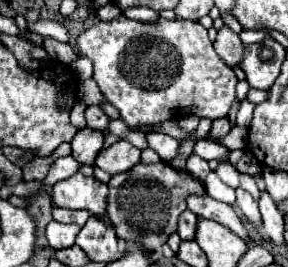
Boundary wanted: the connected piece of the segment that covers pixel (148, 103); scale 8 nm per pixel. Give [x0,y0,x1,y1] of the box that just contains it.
[76,17,238,127]

